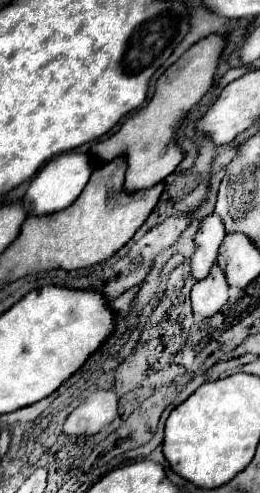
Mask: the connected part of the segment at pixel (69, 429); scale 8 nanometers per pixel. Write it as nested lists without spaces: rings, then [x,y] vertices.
[[[95,391],[67,417],[63,433],[75,437],[97,435],[117,417],[117,407],[119,397],[113,391]]]

